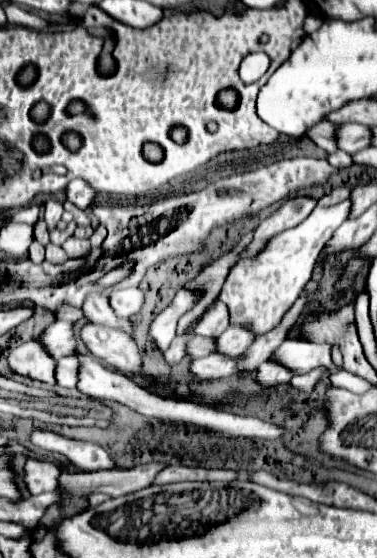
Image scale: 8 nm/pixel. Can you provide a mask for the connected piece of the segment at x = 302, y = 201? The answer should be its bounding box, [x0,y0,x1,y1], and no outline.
[243,196,317,258]

